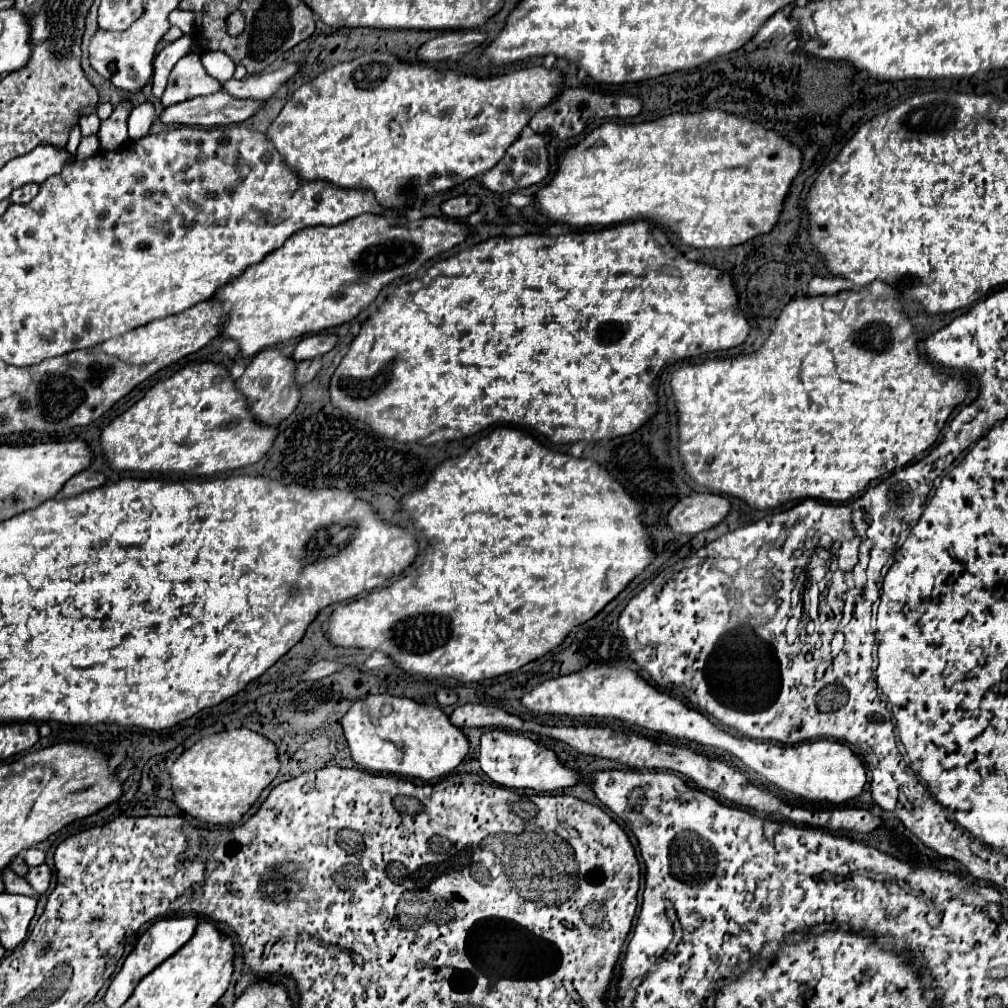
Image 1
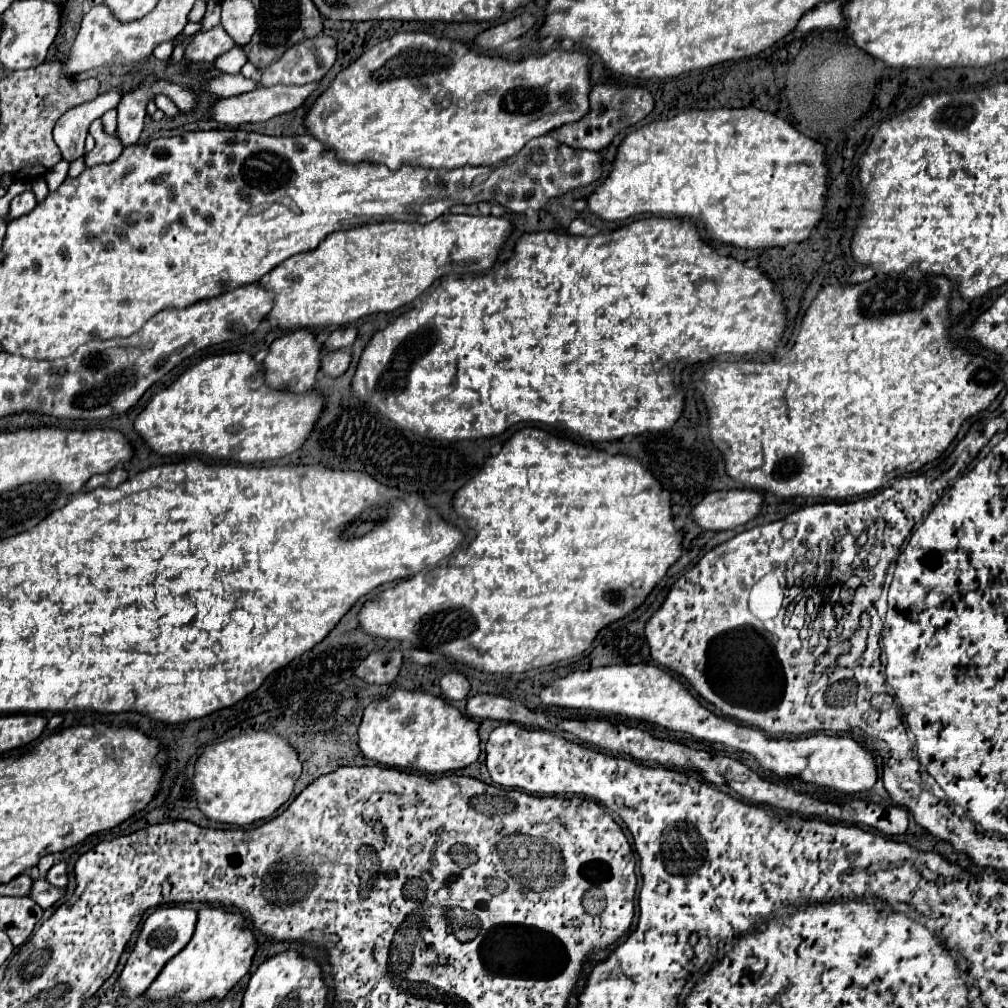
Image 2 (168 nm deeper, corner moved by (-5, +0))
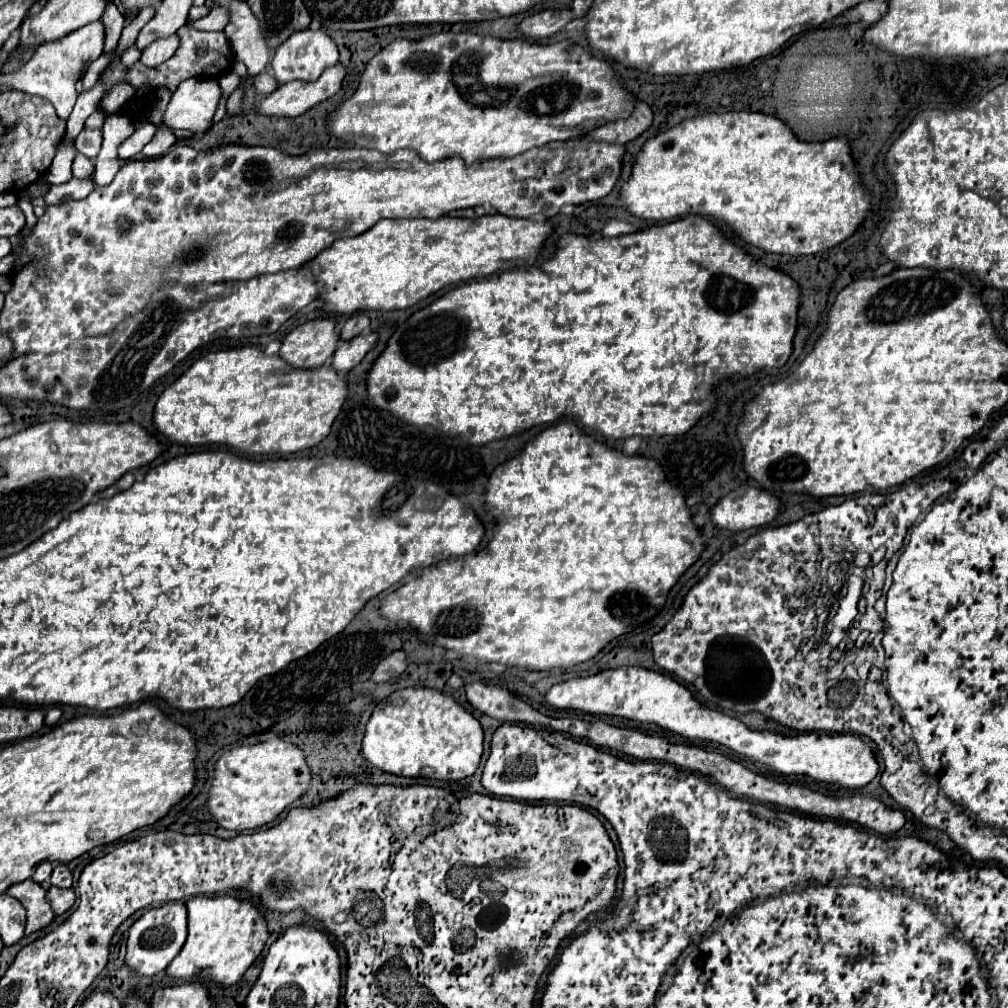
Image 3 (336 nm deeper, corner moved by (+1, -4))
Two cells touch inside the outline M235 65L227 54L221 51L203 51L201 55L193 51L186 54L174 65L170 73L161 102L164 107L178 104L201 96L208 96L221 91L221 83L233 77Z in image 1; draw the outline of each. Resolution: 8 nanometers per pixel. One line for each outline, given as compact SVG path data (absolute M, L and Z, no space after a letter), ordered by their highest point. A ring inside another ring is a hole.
M191 51L174 65L161 102L166 107L218 91L221 91L221 82L206 73L201 55Z
M203 51L201 53L201 63L206 73L218 82L227 82L233 77L234 62L221 51Z

